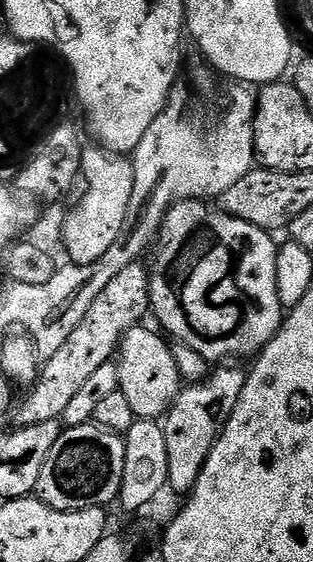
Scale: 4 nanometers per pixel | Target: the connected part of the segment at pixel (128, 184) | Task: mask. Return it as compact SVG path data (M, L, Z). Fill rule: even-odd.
M100 146L82 147L80 183L85 183L85 189L77 201L72 201L69 213L61 224L61 240L65 243L65 252L70 264L90 264L97 262L117 241L118 234L127 226L127 206L131 204L131 190L135 186L135 174L133 173L133 161L128 155L114 154Z

